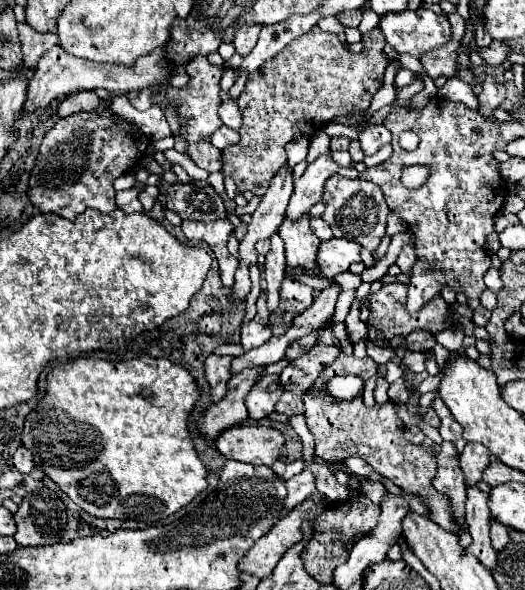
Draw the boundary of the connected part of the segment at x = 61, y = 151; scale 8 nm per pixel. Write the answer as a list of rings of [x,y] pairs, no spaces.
[[[102,99],[102,111],[80,111],[70,117],[64,117],[44,135],[40,155],[36,157],[34,169],[30,171],[26,191],[28,199],[42,213],[56,213],[70,221],[74,221],[76,215],[84,213],[86,209],[98,209],[102,213],[110,213],[116,209],[114,179],[130,171],[142,159],[142,155],[146,155],[146,147],[144,147],[144,133],[140,131],[140,127],[134,121],[116,115],[110,107],[110,99]]]

